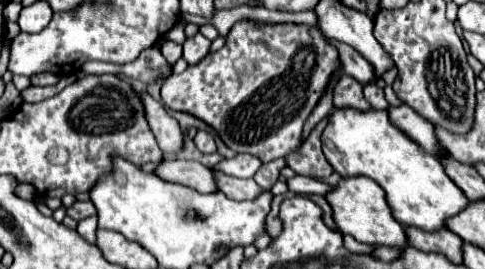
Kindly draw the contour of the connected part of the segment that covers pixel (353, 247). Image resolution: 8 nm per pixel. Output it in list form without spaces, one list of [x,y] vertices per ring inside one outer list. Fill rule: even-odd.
[[[343,235],[343,245],[351,253],[371,253],[375,249],[375,247],[363,247],[363,243],[359,243],[357,239],[351,239],[351,235]]]

